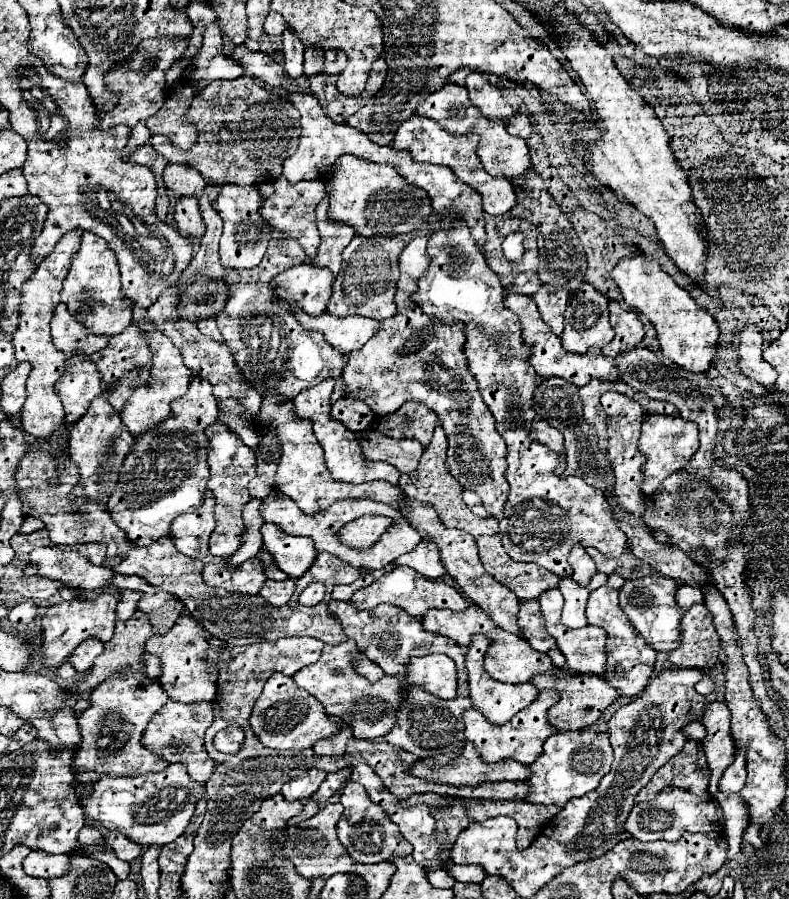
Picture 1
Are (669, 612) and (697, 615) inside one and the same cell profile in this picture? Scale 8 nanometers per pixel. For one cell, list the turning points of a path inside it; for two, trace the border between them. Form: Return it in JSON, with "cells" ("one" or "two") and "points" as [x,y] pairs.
{"cells":"two","points":[[668,654],[670,653],[670,651],[674,651],[674,649],[678,649],[678,647],[680,647],[681,622],[682,619],[686,616],[687,610]]}

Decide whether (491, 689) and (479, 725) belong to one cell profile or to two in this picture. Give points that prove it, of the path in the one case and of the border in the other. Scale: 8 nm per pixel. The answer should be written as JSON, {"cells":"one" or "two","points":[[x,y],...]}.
{"cells":"two","points":[[473,706],[478,708],[488,721],[504,724],[514,717],[518,711],[530,706],[530,703],[533,703],[534,699],[538,698],[539,690]]}

